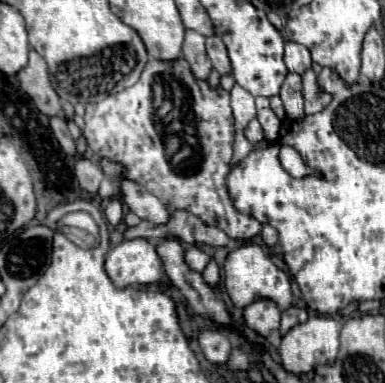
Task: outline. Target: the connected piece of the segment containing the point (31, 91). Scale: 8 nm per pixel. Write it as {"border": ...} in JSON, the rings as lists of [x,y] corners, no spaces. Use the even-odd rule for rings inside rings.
{"border":[[[31,50],[29,66],[17,74],[17,80],[45,116],[53,118],[61,112],[61,100],[49,82],[47,62],[35,50]]]}

